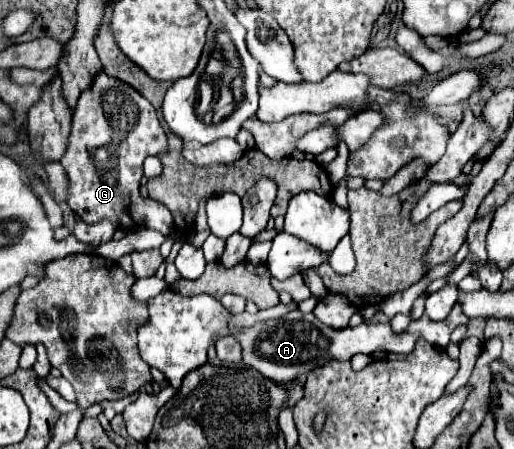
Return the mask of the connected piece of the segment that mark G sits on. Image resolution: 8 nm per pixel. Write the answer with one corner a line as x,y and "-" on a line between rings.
100,71
76,103
70,145
60,161
70,179
68,207
90,225
108,219
124,231
148,227
162,235
170,235
174,229
170,209
158,201
144,199
138,191
142,161
148,155
158,155
166,149
168,139
152,103
134,87

